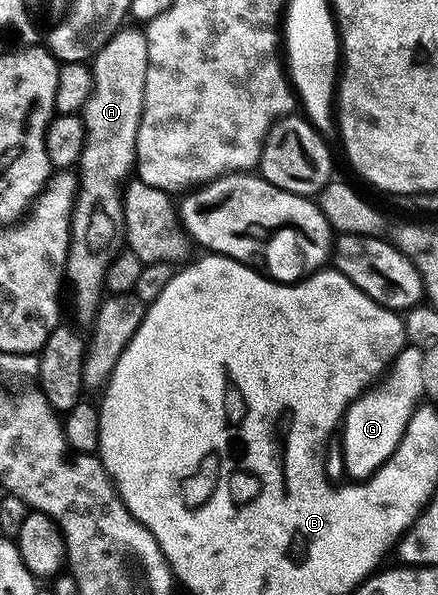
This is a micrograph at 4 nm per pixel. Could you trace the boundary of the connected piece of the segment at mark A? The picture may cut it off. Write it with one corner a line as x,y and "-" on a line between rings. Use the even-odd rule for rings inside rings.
121,28
95,53
90,63
93,86
91,95
83,105
83,151
77,163
79,191
71,213
71,243
67,253
66,281
75,289
75,310
87,324
94,323
99,304
105,297
107,269
124,249
123,192
125,183
135,169
135,145
137,128
141,124
141,112
145,100
145,72
147,71
147,36
142,29

